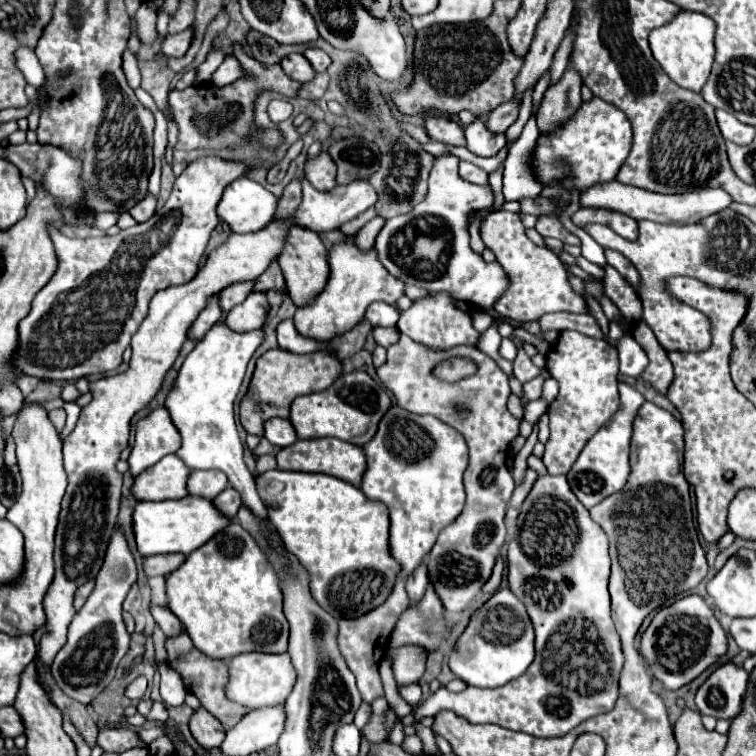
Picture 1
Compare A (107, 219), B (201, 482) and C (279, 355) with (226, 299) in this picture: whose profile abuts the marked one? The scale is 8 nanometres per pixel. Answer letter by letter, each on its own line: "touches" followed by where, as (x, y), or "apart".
A: apart
B: apart
C: apart

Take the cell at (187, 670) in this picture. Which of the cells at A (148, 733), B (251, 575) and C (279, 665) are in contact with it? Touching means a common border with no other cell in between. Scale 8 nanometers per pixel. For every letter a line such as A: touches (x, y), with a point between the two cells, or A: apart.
A: apart
B: touches (199, 649)
C: touches (226, 690)

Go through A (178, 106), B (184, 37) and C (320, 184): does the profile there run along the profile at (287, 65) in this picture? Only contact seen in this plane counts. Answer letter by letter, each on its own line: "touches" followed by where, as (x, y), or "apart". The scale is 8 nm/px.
A: touches (289, 76)
B: apart
C: apart

